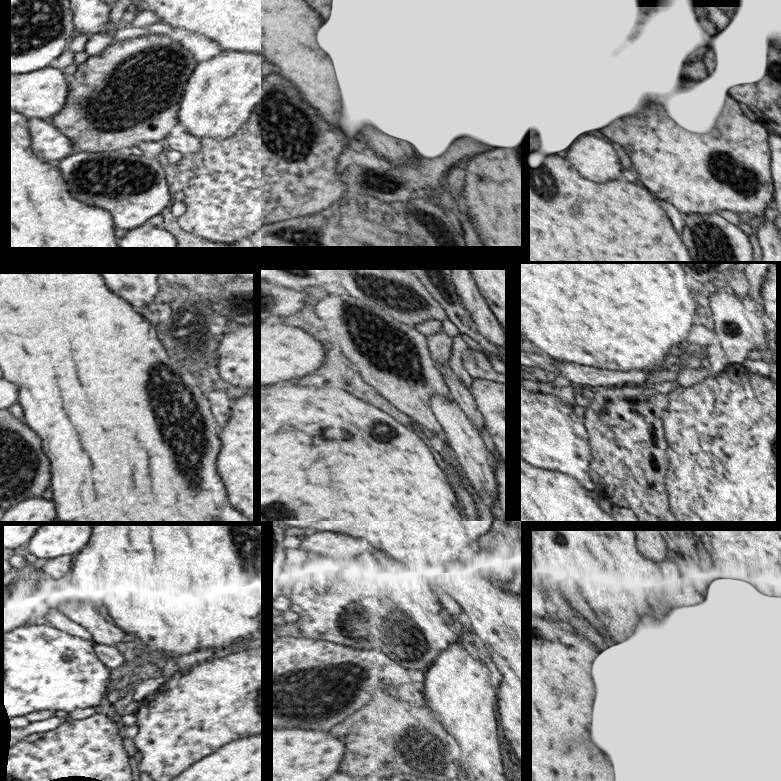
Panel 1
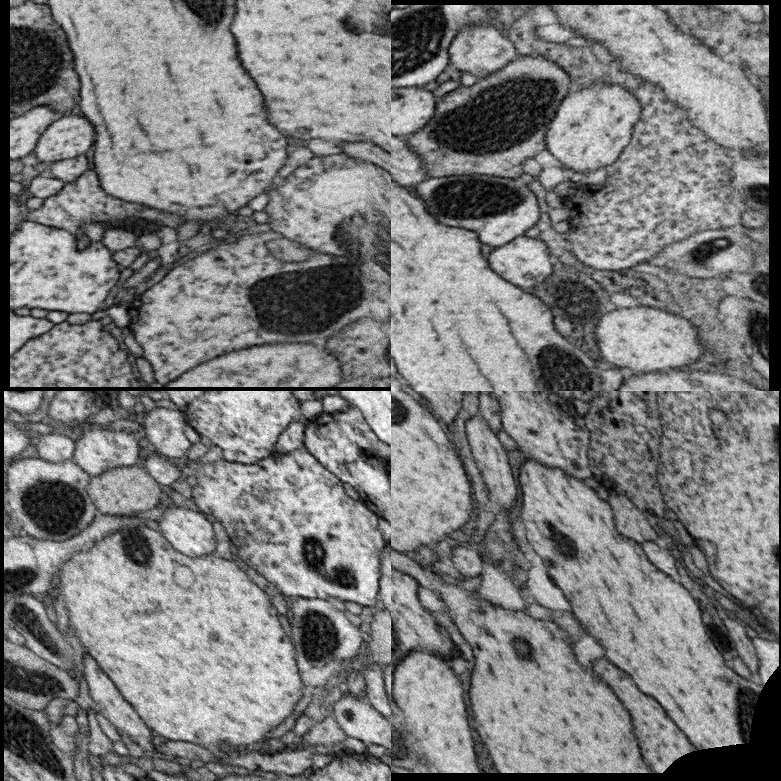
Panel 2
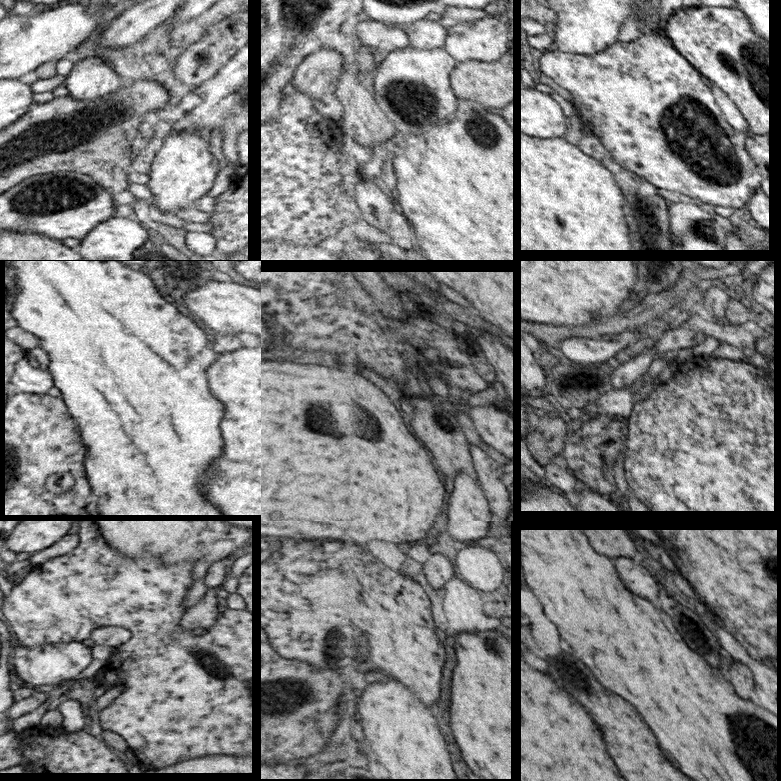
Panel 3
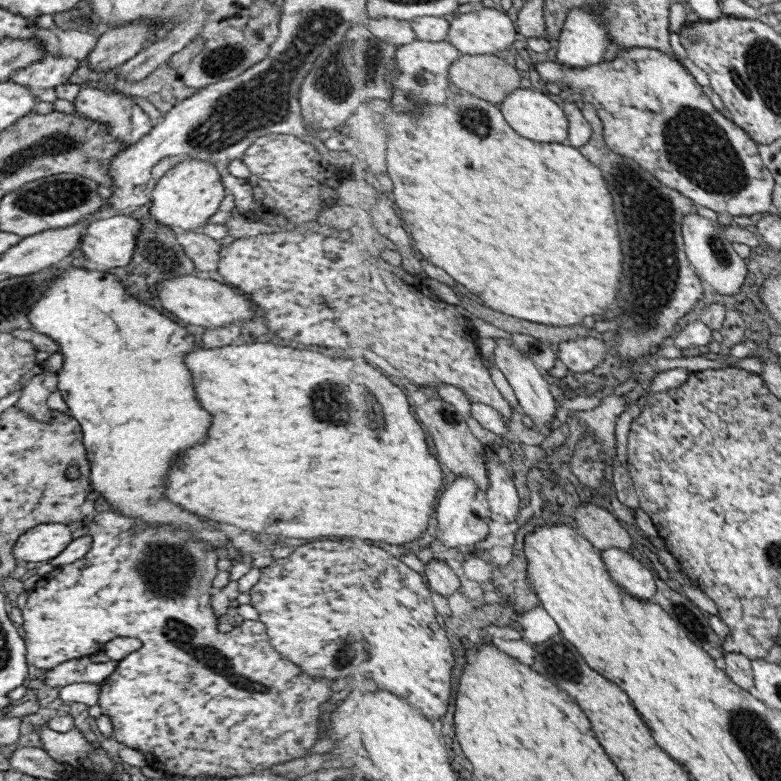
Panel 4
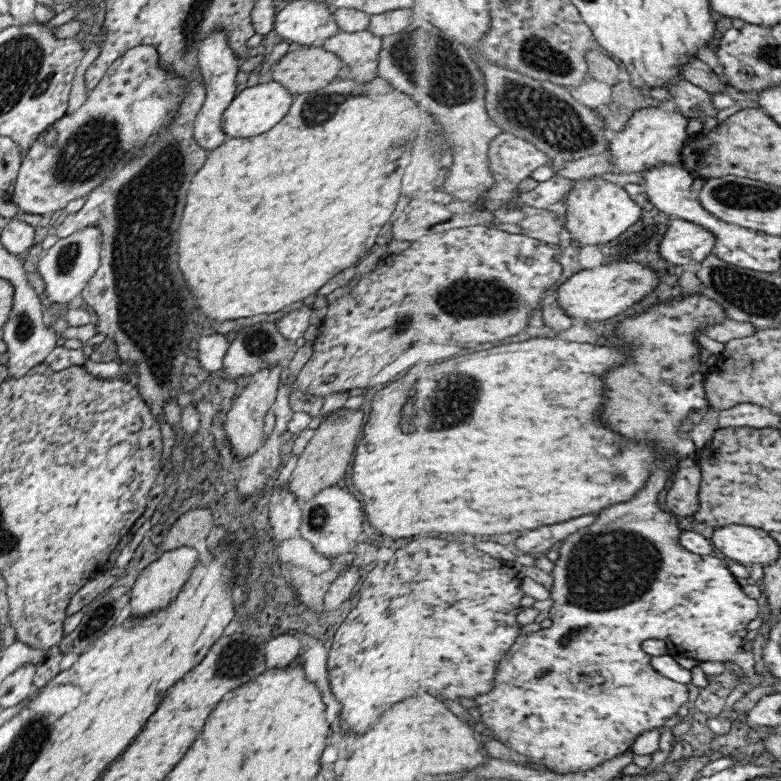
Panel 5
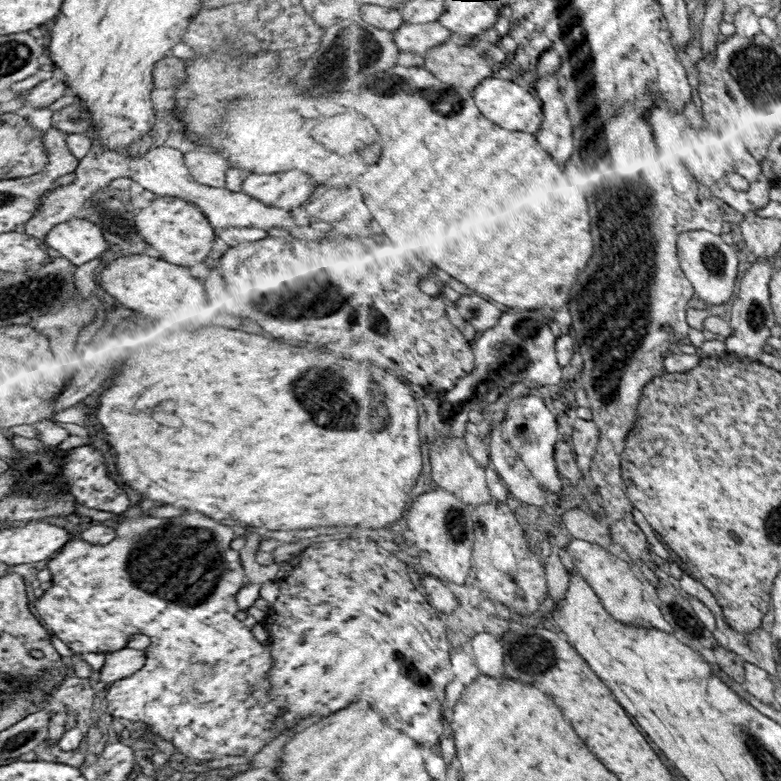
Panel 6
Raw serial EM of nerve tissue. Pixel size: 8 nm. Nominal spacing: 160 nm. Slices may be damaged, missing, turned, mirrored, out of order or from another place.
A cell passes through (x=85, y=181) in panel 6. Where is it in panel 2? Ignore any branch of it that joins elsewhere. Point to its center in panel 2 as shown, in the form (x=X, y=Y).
(x=481, y=49)

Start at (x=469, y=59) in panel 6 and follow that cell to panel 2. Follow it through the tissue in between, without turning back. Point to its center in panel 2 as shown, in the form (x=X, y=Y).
(x=126, y=490)

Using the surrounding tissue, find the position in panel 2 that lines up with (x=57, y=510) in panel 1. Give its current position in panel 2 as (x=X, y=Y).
(x=81, y=101)

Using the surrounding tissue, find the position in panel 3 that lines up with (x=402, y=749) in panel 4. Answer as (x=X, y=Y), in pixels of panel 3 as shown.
(x=392, y=747)

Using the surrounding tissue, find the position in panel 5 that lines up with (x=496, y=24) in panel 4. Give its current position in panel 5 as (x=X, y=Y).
(x=284, y=24)

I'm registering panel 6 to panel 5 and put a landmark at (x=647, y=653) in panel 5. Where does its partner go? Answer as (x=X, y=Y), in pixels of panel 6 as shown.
(x=139, y=651)

